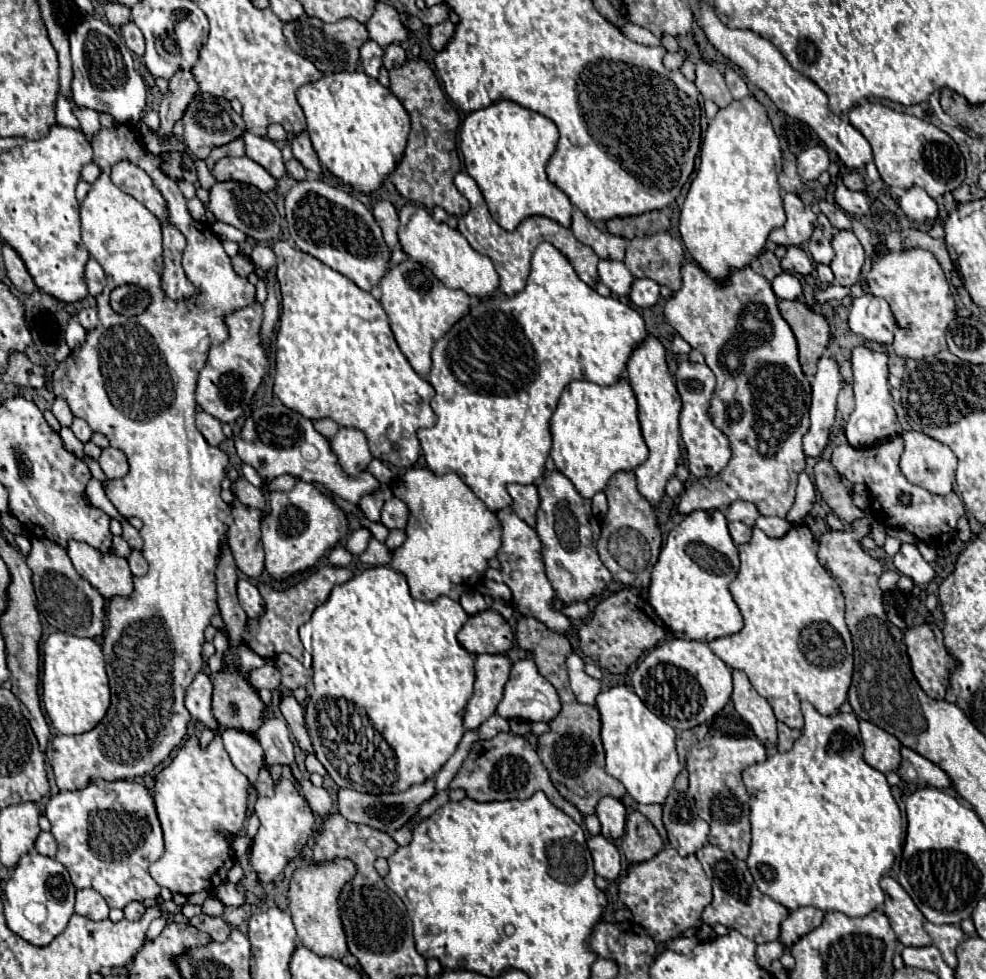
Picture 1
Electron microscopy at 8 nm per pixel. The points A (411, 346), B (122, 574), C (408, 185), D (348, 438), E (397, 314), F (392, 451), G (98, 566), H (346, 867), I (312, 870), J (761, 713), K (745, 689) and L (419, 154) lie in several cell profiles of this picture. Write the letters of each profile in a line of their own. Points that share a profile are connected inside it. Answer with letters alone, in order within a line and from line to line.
A E
B G
C L
D
F
H I
J K

